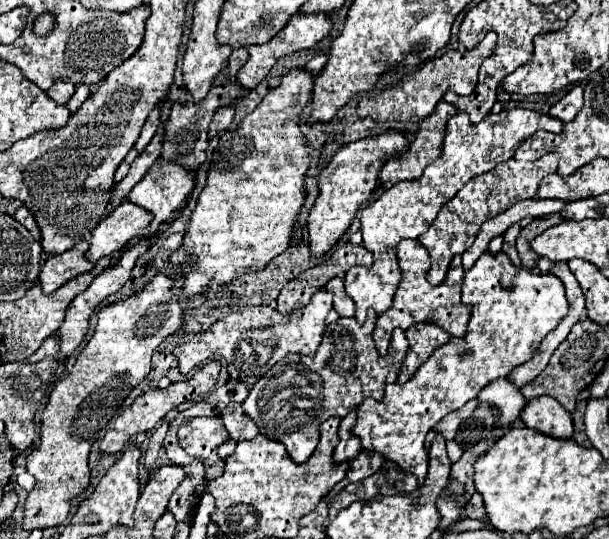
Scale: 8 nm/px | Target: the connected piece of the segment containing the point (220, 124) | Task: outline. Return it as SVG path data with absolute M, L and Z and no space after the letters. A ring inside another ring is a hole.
M224 106L216 112L216 118L212 120L212 126L210 126L210 138L214 138L220 130L226 130L230 126L234 118L234 108L232 106Z

